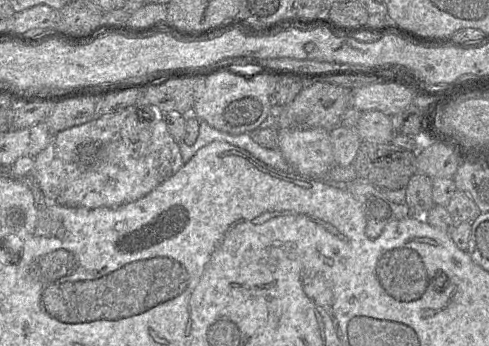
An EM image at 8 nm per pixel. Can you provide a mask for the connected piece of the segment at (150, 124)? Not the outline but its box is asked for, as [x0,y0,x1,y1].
[30,106,184,208]

